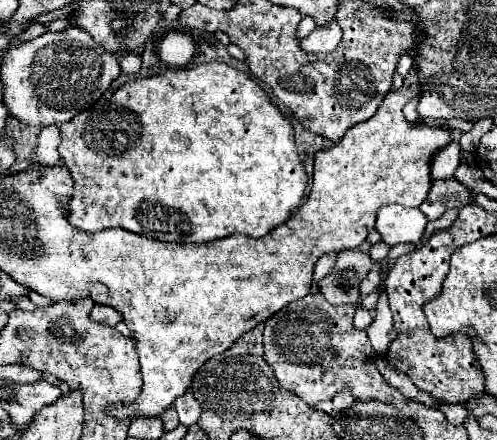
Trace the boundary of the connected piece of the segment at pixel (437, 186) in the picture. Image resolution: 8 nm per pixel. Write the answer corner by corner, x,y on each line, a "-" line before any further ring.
431,180
431,188
427,198
419,206
419,210
427,216
427,220
437,220
449,208
463,208
471,204
471,190
459,184
457,180

